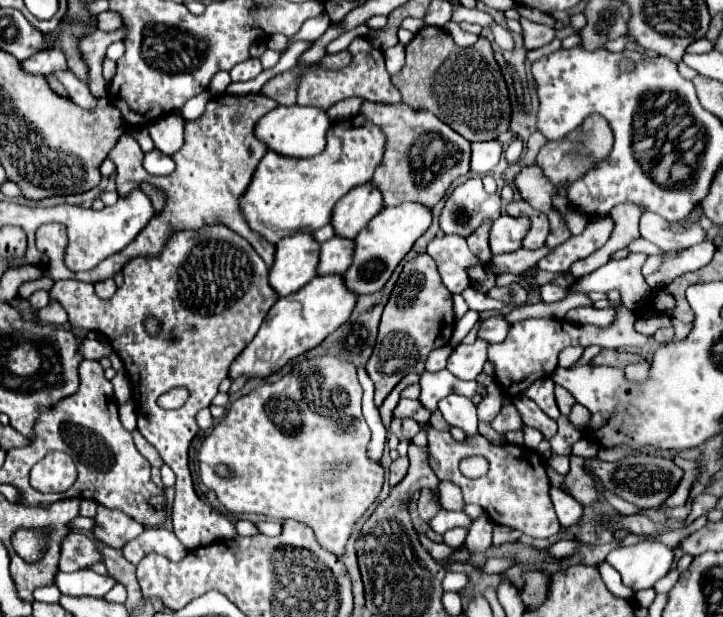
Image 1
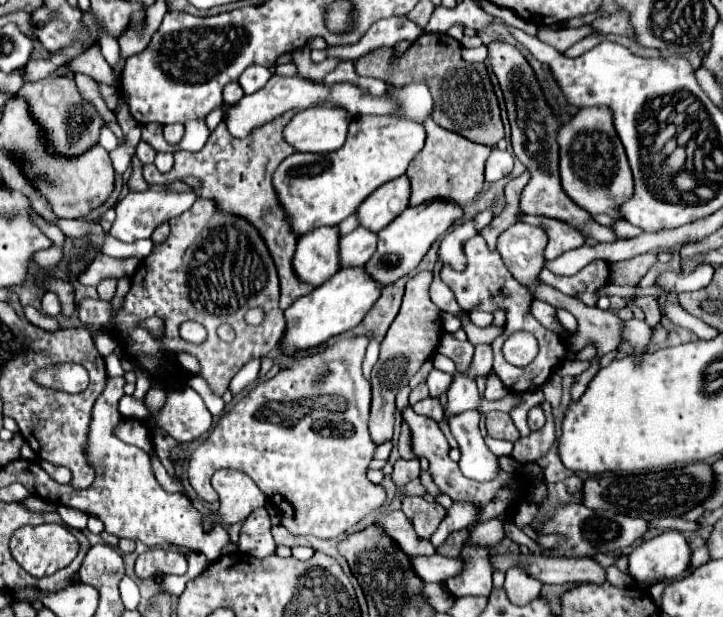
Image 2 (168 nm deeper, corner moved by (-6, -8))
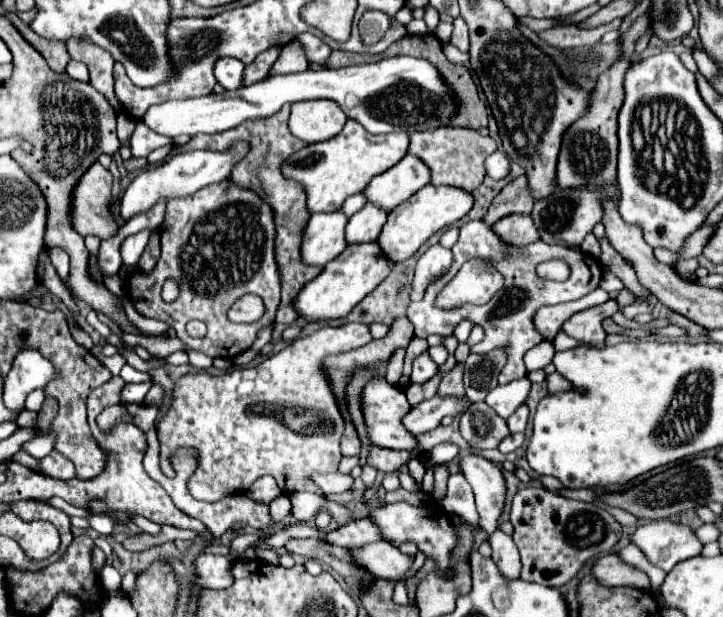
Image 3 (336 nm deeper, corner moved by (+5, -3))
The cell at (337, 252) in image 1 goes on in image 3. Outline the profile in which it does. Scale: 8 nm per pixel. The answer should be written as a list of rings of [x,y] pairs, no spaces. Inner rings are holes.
[[[366,204],[354,216],[350,216],[346,224],[346,244],[364,244],[374,242],[386,222],[388,212],[376,208],[374,204]]]

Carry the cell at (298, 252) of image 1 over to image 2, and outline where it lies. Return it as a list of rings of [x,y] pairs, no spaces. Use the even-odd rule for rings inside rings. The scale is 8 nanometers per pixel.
[[[319,227],[297,241],[293,259],[295,273],[301,281],[315,287],[323,285],[339,267],[339,227]]]

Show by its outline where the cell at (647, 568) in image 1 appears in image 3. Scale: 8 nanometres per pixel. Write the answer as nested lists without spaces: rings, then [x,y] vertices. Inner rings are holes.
[[[656,520],[638,526],[630,542],[636,544],[654,566],[666,572],[670,572],[678,562],[698,556],[702,550],[694,530],[670,520]]]

